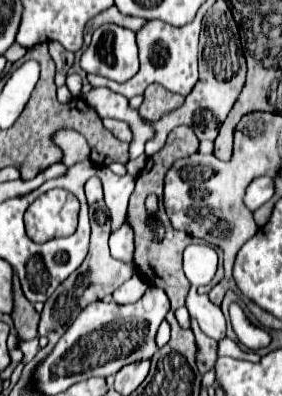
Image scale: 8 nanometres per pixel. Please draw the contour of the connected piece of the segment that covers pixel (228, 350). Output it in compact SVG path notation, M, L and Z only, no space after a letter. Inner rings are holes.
M229 338L219 342L219 356L229 356L229 358L237 358L237 360L249 360L249 362L259 362L261 360L261 356L257 352L243 350L243 348L239 348L239 344L235 344Z

